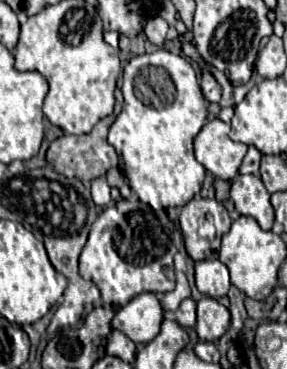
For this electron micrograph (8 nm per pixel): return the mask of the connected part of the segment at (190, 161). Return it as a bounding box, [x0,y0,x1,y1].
[107,50,208,211]

